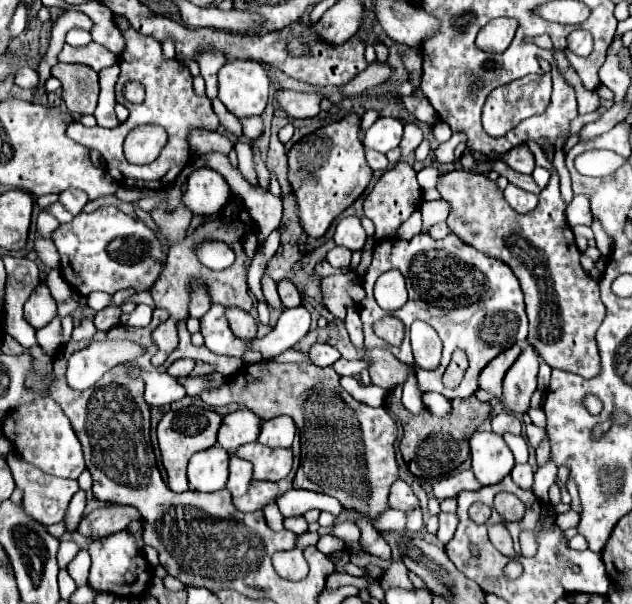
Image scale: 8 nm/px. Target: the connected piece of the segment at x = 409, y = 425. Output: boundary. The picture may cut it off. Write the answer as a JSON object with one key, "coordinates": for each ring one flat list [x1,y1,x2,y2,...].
{"coordinates":[[402,387,392,389,386,395,384,405,390,409,390,413,394,413,404,429,402,441,400,441,400,453,404,457,404,461,408,463,408,469,412,475,416,477,440,477,446,475,448,471,456,469,460,463,464,463,470,455,470,447,468,447,468,439,472,437,472,433,490,417,492,407,488,403,482,403,476,399,476,395,468,397,468,399,454,399,452,401,452,415,446,419,440,419,436,415,432,415,430,411,424,411,420,415,412,415,400,401,402,395]]}

